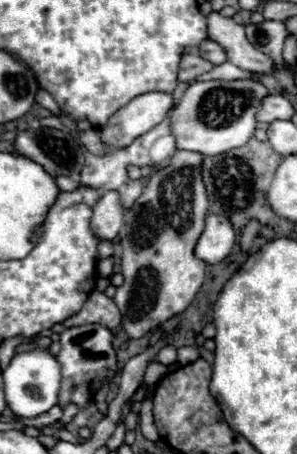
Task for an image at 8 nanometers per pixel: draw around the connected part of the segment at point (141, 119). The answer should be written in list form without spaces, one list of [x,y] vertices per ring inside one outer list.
[[[154,91],[138,95],[120,111],[116,111],[106,127],[98,129],[100,139],[112,147],[130,145],[136,137],[158,125],[168,115],[172,105],[174,99],[170,93]]]

